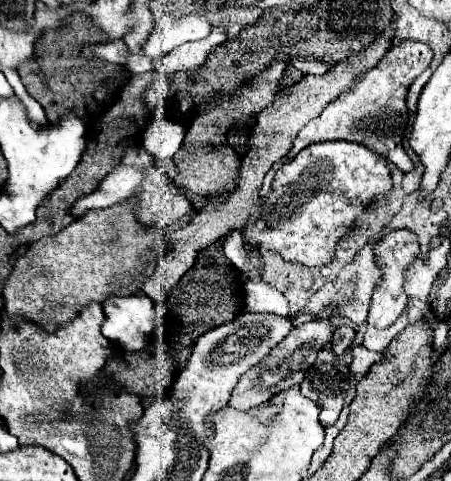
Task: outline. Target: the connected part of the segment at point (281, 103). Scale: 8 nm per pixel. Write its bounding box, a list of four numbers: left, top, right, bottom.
[142,25,394,303]

